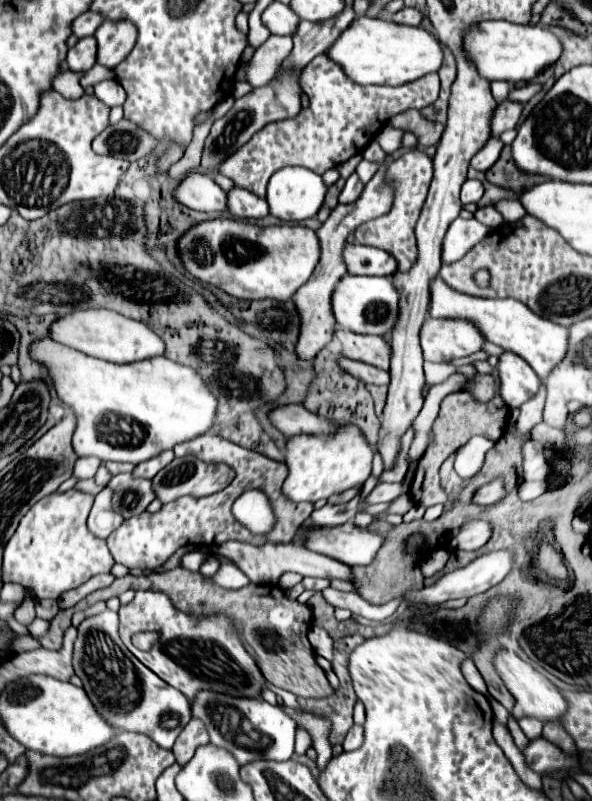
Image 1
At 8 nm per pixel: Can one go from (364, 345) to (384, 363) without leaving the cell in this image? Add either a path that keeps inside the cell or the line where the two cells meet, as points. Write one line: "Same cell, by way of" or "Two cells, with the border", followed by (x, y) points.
Same cell, by way of (371, 359)

